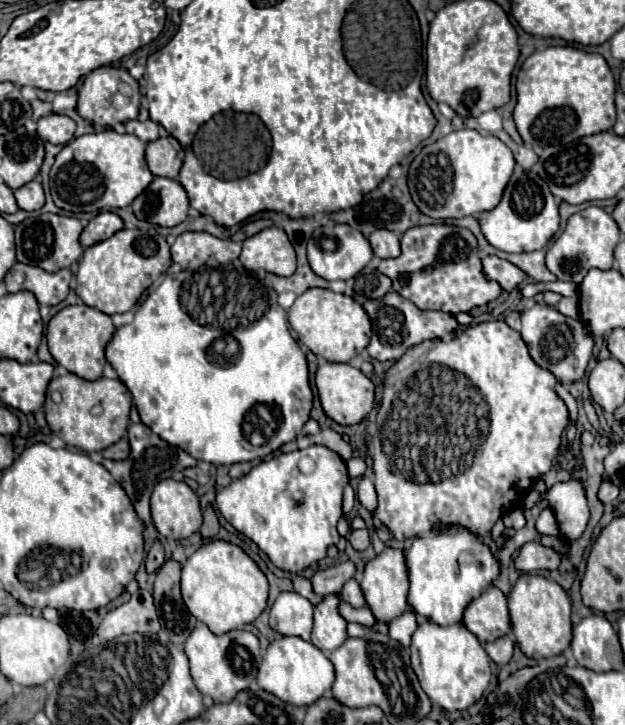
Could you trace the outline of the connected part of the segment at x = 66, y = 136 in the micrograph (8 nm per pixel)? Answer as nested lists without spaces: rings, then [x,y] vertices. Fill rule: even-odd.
[[[49,114],[39,118],[37,122],[37,134],[51,144],[67,144],[73,140],[75,134],[75,122],[69,116],[61,114]]]

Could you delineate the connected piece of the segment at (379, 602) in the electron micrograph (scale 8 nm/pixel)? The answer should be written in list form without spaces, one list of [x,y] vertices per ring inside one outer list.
[[[385,548],[383,554],[373,558],[363,572],[361,580],[361,590],[365,594],[365,602],[377,622],[389,624],[391,620],[399,618],[407,610],[407,590],[409,590],[409,580],[407,580],[407,568],[405,568],[405,556],[401,550]]]

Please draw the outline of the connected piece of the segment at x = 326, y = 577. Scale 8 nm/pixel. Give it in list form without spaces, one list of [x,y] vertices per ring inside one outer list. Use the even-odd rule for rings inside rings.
[[[345,560],[337,566],[331,566],[327,570],[319,570],[315,576],[313,576],[313,590],[321,596],[327,596],[327,594],[339,594],[343,584],[351,578],[355,578],[355,564],[351,560]]]

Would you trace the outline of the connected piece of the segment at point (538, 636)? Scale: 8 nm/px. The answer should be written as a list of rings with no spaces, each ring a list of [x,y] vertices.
[[[523,574],[509,594],[509,614],[511,614],[511,630],[527,658],[541,660],[563,654],[563,650],[571,642],[571,602],[565,590],[545,576]]]

